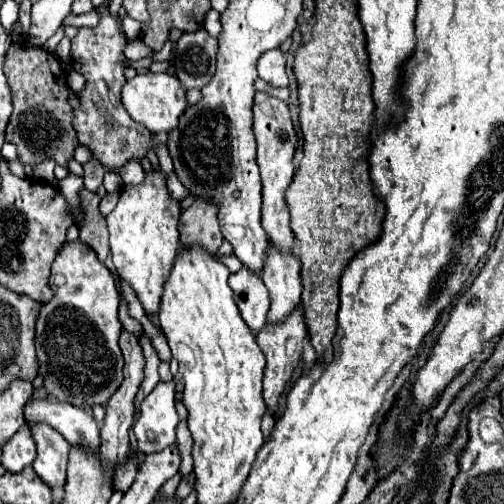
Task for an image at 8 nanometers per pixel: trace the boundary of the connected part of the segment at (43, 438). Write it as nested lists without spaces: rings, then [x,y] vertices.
[[[30,425],[32,437],[38,447],[38,455],[32,463],[34,471],[40,475],[40,479],[46,481],[46,485],[64,487],[66,483],[66,465],[68,465],[68,453],[70,445],[64,441],[60,433],[56,433],[48,425]]]

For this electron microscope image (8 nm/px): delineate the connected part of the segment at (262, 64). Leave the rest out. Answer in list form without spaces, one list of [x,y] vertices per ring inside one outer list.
[[[270,49],[258,59],[258,75],[274,87],[288,87],[288,75],[284,71],[286,59],[280,49]]]

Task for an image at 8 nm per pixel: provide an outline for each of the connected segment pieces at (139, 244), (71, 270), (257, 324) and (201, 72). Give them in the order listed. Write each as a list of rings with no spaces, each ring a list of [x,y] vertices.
[[[154,171],[146,173],[144,183],[138,187],[124,185],[116,209],[106,215],[116,273],[134,289],[148,315],[158,313],[162,283],[168,277],[168,269],[172,267],[176,249],[180,247],[180,213],[180,203],[168,195],[166,177],[160,171]]]
[[[82,241],[66,243],[52,263],[50,289],[54,297],[42,305],[36,319],[36,357],[38,375],[44,377],[44,387],[50,389],[54,383],[64,383],[68,389],[68,403],[80,409],[92,411],[94,405],[106,405],[108,397],[116,393],[120,381],[124,379],[124,359],[118,347],[120,321],[118,321],[118,289],[116,279],[104,263],[96,259],[96,253]]]
[[[242,267],[238,273],[232,273],[228,281],[244,323],[258,333],[266,323],[266,313],[270,307],[266,285],[262,283],[260,275],[250,273],[246,267]]]
[[[206,29],[184,33],[178,39],[174,67],[184,89],[202,89],[212,79],[216,69],[216,53],[218,41],[210,37]]]

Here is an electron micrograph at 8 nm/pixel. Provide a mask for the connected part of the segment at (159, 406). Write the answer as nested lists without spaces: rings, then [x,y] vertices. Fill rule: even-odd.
[[[174,381],[158,383],[140,405],[140,419],[134,425],[138,447],[144,455],[162,451],[176,441],[178,415],[174,409]]]

